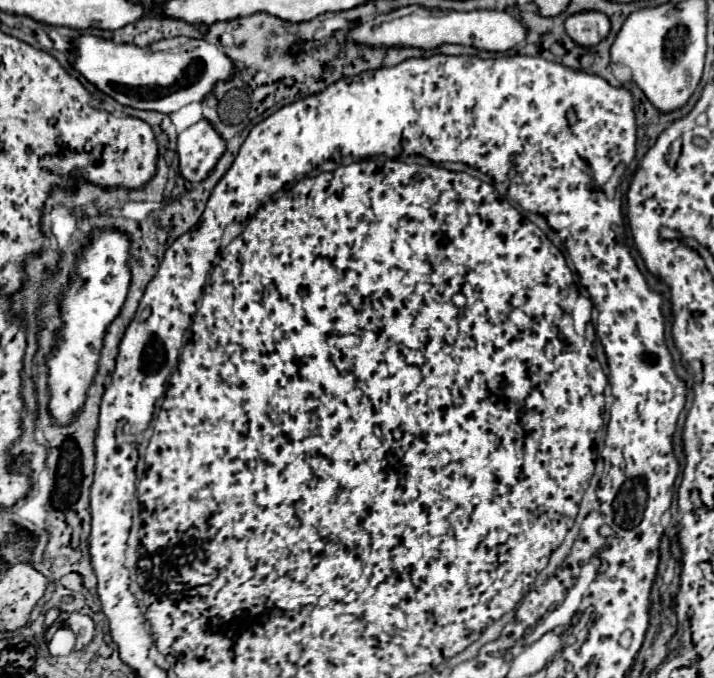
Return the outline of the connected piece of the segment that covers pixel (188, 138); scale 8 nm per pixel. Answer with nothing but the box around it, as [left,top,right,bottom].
[177,118,227,184]

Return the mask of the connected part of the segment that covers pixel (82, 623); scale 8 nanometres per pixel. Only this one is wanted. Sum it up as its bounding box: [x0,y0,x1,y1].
[67,614,95,650]

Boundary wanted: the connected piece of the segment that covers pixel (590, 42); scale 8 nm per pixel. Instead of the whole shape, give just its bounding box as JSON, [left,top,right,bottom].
[565,12,609,48]

